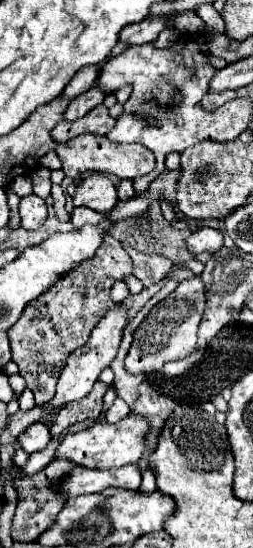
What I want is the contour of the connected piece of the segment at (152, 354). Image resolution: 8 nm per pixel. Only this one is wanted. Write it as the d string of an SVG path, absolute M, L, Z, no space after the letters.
M200 276L184 280L172 294L168 294L160 304L156 304L150 314L142 320L134 334L132 348L126 356L126 370L132 374L138 372L156 372L170 360L182 360L196 348L196 332L206 308L204 282Z

